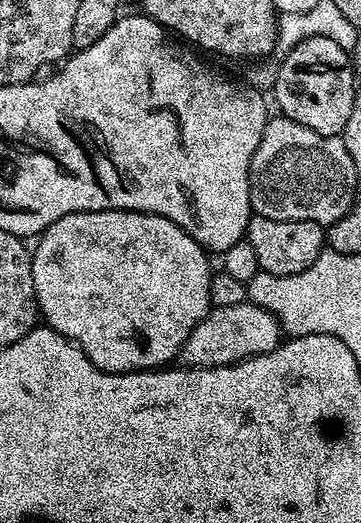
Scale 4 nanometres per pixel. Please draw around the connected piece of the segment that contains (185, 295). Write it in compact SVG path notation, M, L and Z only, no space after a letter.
M138 210L75 212L55 220L31 250L33 287L40 317L76 344L108 374L132 374L164 367L178 357L187 336L211 309L210 255L171 220Z

